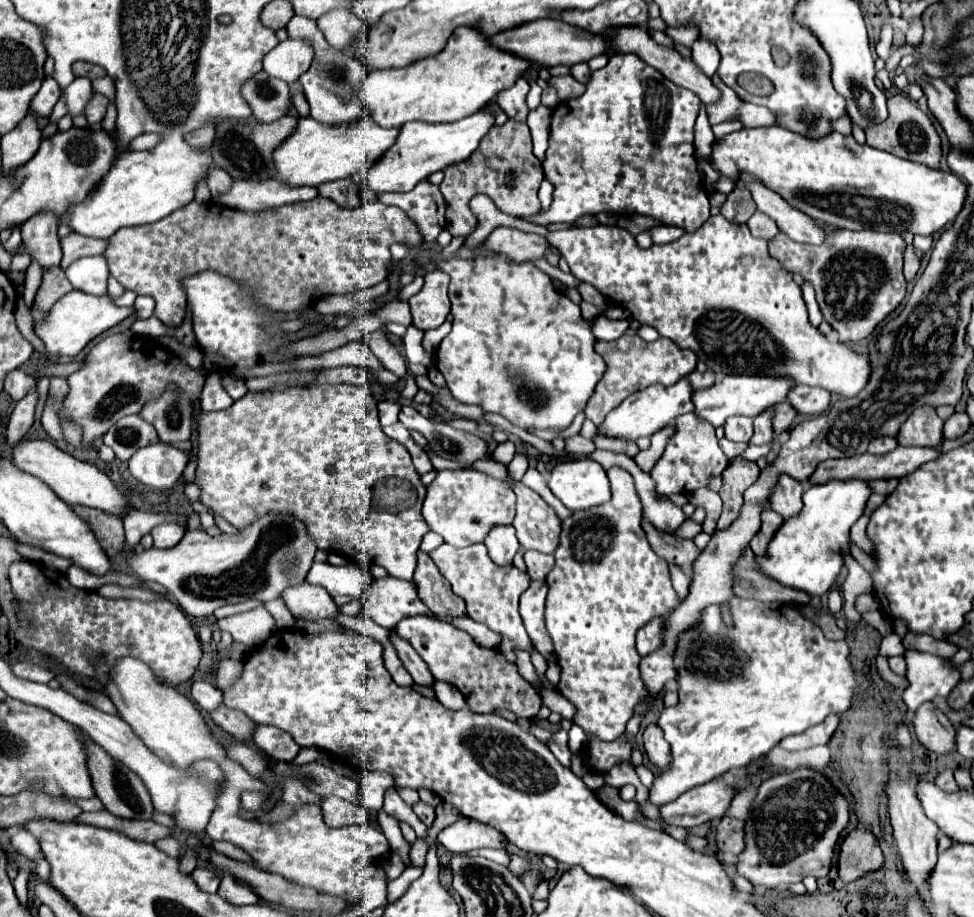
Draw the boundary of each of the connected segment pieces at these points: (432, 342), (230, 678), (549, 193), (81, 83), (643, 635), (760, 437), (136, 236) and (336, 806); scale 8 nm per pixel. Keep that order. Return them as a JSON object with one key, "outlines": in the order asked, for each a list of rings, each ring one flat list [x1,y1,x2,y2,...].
{"outlines":[[[446,320,439,328,426,331,424,333,422,346,425,351,429,353,434,353,439,346,441,340,449,334,451,331,452,324,450,321]],[[225,658,219,666,219,672,217,672,217,686,221,690,231,688,231,684,241,676,241,670,243,670,243,662,235,662,235,660]],[[543,180,541,188,539,188,539,202,541,202,541,214,547,210,547,206,551,204,553,198,553,186,547,184,547,180]],[[75,78,67,88,65,88,65,100,69,106,69,114,77,116,85,110,85,104,91,100,93,88,89,78]],[[655,618,637,632,635,648,641,656,647,656,655,652,661,642,663,642,663,618]],[[765,410,765,412,761,412,757,418,753,418,753,422,755,422,755,434,753,434,753,438,751,438,751,444,761,446,761,444,767,444,767,442,773,440,771,418,773,418,771,410]],[[317,196,309,202,287,204,265,212,243,212,213,202,191,202,155,224,121,228,109,238,105,258,109,262,111,276,115,276,127,290,153,296,157,302,155,316,165,326,179,328,185,318,185,290,181,286,185,276,215,270,253,288,257,300,269,308,293,312,307,306,313,298,319,300,331,294,353,294,383,282,391,266,389,246,409,244,419,248,423,242,419,228,401,208,381,202,363,202,359,208,341,208,331,200]],[[329,796,321,802,321,808,323,808,327,826,341,828,341,826,353,826,353,824,367,824,367,810,343,798]]]}

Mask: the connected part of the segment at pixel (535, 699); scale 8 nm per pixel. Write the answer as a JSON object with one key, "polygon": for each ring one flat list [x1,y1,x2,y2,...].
{"polygon":[[411,616,407,620,399,620,393,632,415,648,415,652,427,662,435,680,451,682,465,696,471,712,491,714,493,710,511,710,519,718,537,716,541,708,537,690,519,676,517,666,507,662,499,650,481,648,467,632,457,630,451,624,431,620,429,616]]}

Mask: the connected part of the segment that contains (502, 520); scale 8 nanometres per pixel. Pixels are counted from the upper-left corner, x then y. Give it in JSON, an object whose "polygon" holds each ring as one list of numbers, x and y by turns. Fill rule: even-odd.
{"polygon":[[437,470,435,480,427,486,423,518,447,544,465,548,483,542,491,528,511,524,515,518,515,492,509,482,491,478,477,470]]}

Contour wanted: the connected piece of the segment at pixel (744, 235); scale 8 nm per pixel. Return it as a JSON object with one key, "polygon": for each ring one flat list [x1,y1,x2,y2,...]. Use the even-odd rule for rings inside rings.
{"polygon":[[479,194,471,200,471,210,477,216,477,230,467,236,465,246,475,250,483,238,489,236,497,226,511,226,523,232,547,236,549,244,555,246,567,260,571,274,595,286,613,304,625,306,631,316,647,326,653,326,661,336,673,340,679,348,691,348,699,360,705,362,715,374,761,374,761,376,789,376,797,384,821,386,843,398,851,398,865,388,869,378,867,358,855,354,847,344,829,342,817,328,807,320,807,308,801,296,801,288,795,284,793,274,783,268,767,250,767,240,753,238,745,224,733,224,721,214,711,216,699,230,683,234,679,240,669,244,653,244,651,248,639,248,633,234,619,226,589,226,569,228,551,232,545,226,531,224,521,218,511,218,495,208,491,198]]}

